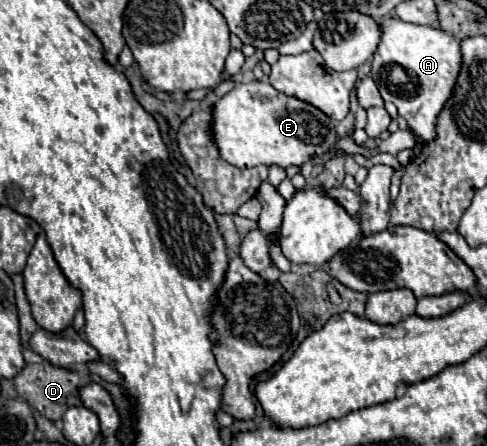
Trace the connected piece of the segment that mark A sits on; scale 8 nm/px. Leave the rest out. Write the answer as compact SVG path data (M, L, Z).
M386 17L378 23L382 37L372 57L372 77L382 77L400 117L424 139L436 137L434 125L460 71L460 43L440 29Z

